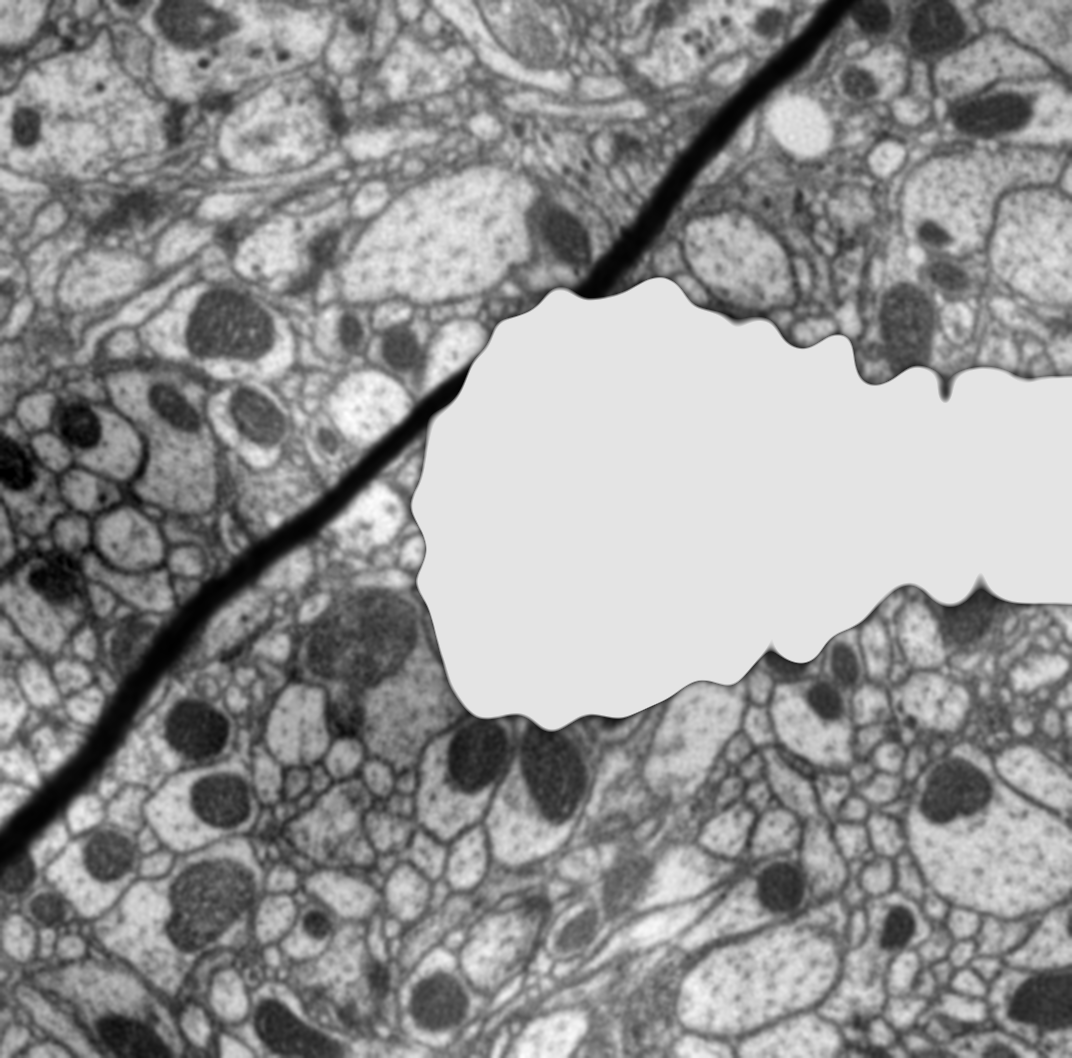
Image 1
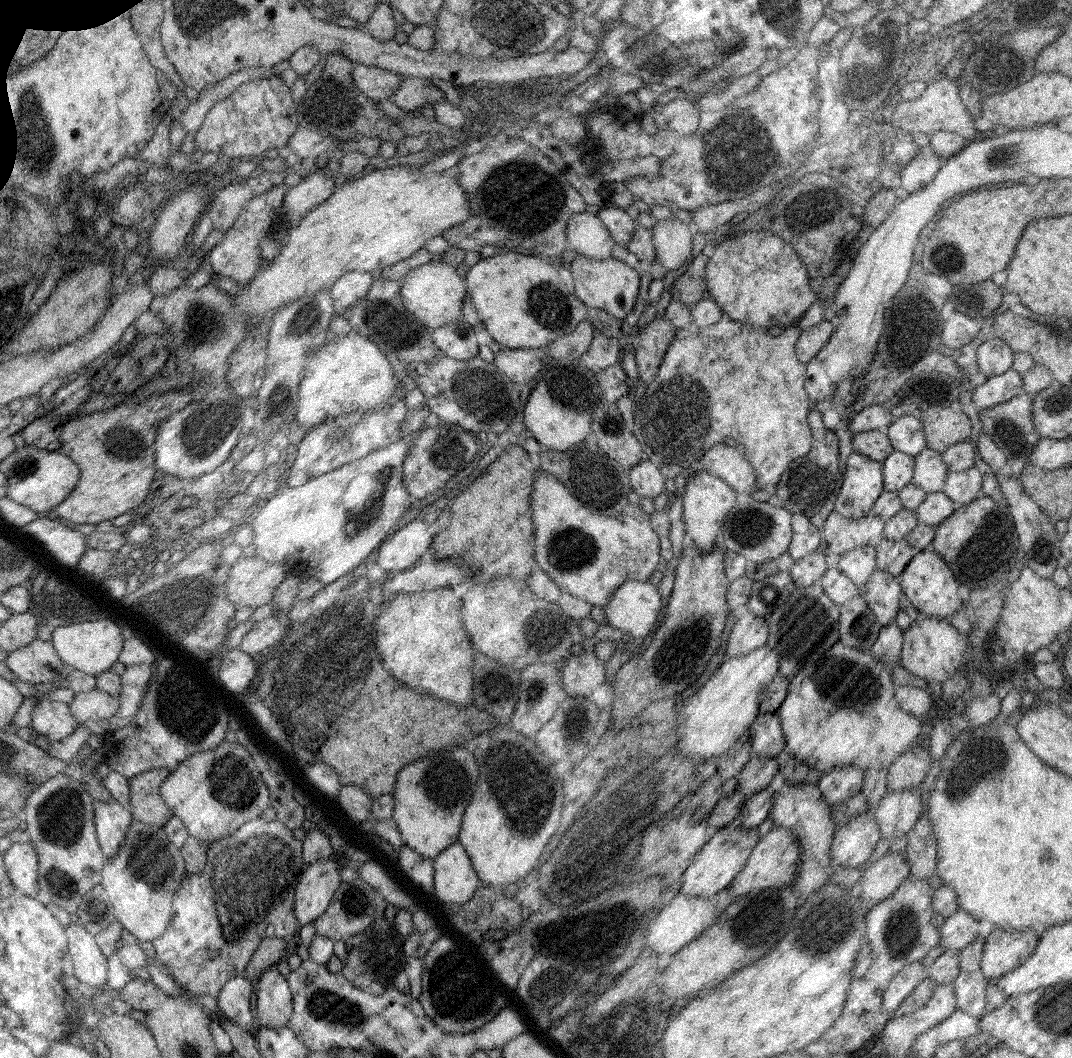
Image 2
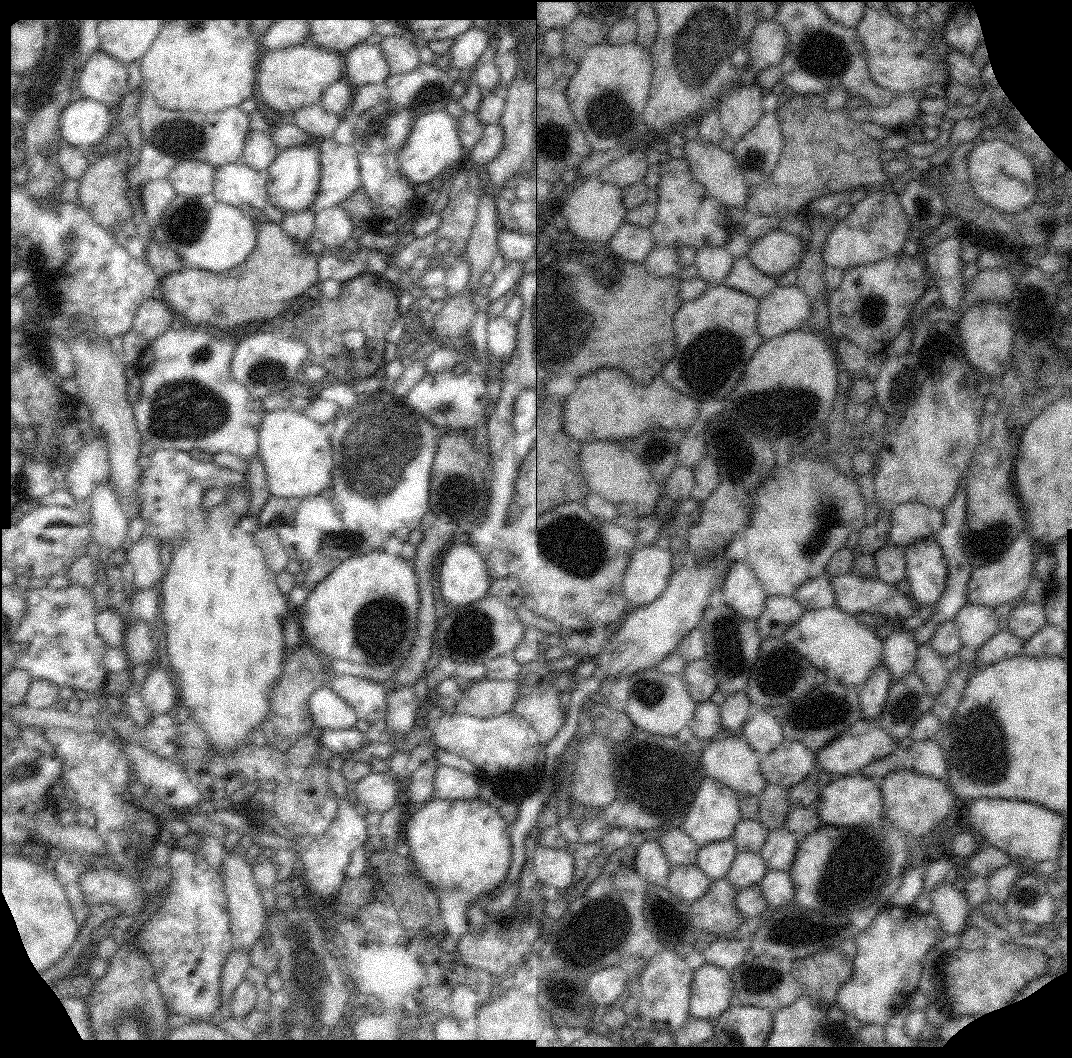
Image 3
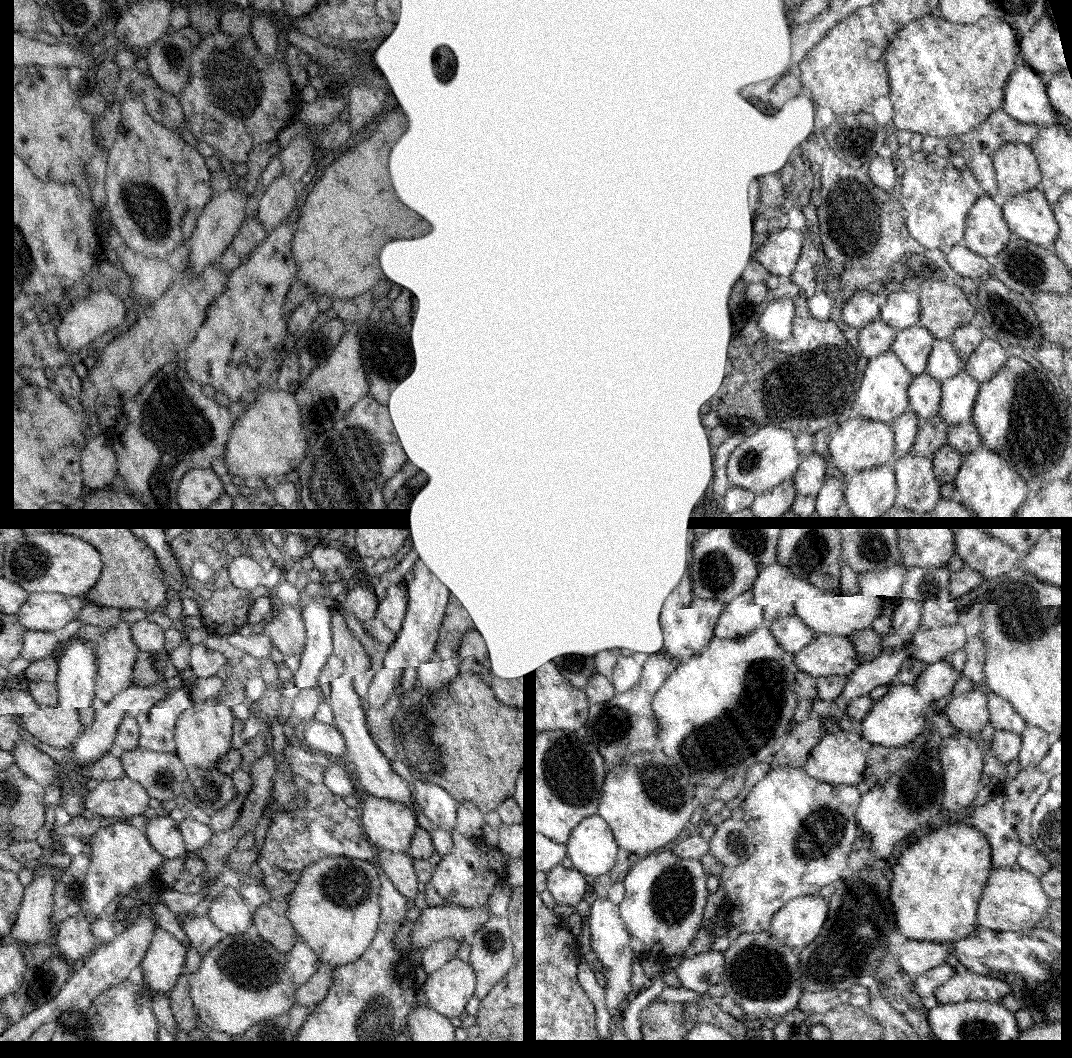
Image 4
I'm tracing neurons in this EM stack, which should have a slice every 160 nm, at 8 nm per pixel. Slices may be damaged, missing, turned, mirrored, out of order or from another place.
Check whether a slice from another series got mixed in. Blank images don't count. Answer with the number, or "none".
none

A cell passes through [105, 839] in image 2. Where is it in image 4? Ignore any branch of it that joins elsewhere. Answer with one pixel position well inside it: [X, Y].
[231, 914]

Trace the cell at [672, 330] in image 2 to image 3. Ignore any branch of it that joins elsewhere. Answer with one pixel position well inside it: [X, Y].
[485, 698]

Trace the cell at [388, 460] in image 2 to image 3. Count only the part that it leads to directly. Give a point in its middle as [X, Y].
[457, 401]

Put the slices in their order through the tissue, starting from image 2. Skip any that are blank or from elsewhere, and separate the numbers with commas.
2, 1, 3, 4

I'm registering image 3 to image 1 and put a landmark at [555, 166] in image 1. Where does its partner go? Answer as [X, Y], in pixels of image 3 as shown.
[218, 719]

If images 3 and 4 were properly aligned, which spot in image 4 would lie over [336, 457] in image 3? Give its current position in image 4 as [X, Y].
[314, 460]

